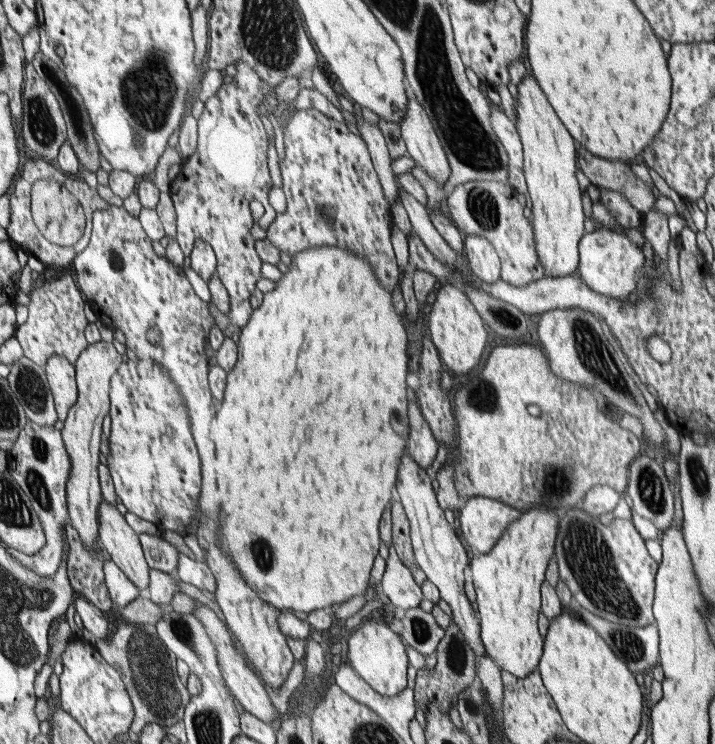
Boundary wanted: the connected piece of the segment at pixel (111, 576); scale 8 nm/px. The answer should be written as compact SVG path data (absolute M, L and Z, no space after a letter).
M105 556L105 562L103 562L103 576L105 576L105 586L107 586L107 592L109 592L109 598L115 604L127 606L131 600L137 598L137 586L107 556Z

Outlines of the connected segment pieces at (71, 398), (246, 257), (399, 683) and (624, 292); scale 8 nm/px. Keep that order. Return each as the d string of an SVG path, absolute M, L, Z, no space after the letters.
M51 356L47 358L45 368L45 378L47 378L47 388L51 392L51 398L55 400L55 410L61 422L67 420L69 408L75 406L75 384L73 380L73 368L67 358L63 356Z
M241 60L233 66L235 76L231 82L221 82L217 94L203 102L203 112L197 118L197 148L179 164L181 172L171 180L169 196L175 208L175 240L183 258L189 258L197 240L205 240L207 246L211 246L217 260L215 276L221 286L225 286L231 300L231 312L227 318L231 328L239 332L253 316L249 296L255 282L259 282L261 264L249 234L253 228L253 218L247 208L249 200L257 200L265 208L263 216L255 220L255 226L267 230L267 226L273 224L273 218L277 218L267 202L267 192L271 188L265 164L267 136L259 118L255 118L257 104L269 94L269 90L275 92L275 86L269 86Z
M365 616L355 632L347 638L347 666L351 666L375 692L383 696L397 696L407 688L407 656L401 644L401 636L395 628L389 628L385 622L379 622L371 616Z
M599 228L595 232L585 232L585 236L579 240L579 266L577 276L579 280L593 292L613 296L613 298L625 298L635 292L635 272L645 264L645 256L641 248L631 244L625 234L615 234L613 230Z

